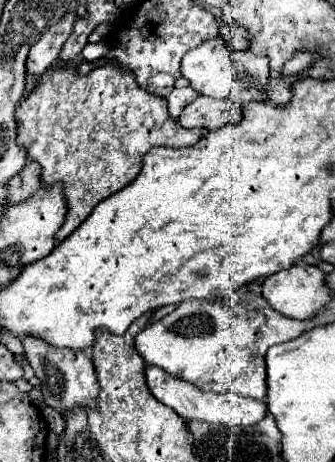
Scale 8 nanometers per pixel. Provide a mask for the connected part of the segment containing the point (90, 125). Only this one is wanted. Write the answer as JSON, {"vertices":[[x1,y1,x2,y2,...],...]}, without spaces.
{"vertices":[[112,59,86,75,80,75,76,65,50,67,18,107,18,143,40,163,42,183,64,183,68,213,56,241,64,241,102,199,124,189,140,173,142,157,154,145,188,147,202,133,184,129,170,117,166,99,138,87,134,73]]}

